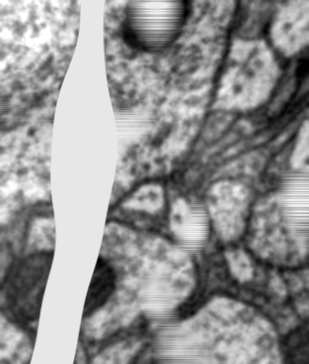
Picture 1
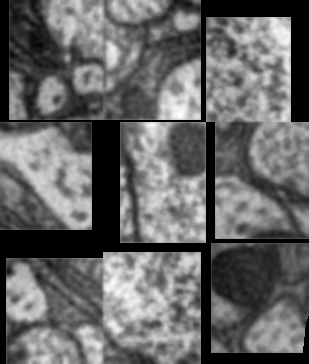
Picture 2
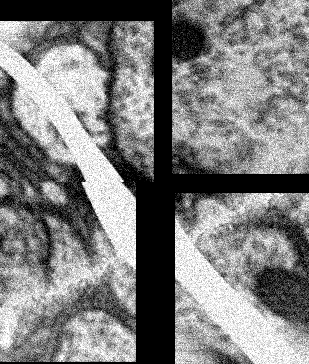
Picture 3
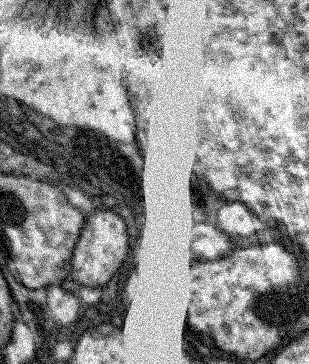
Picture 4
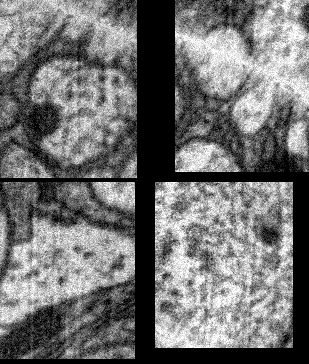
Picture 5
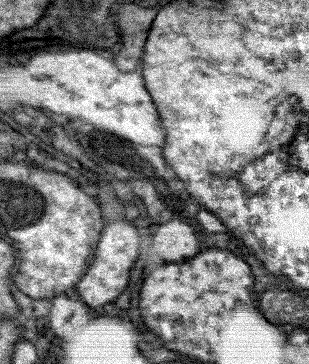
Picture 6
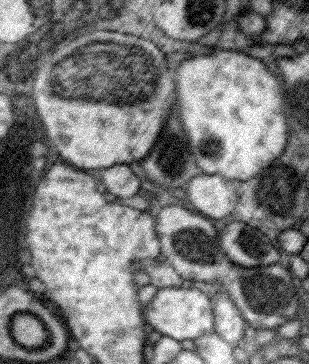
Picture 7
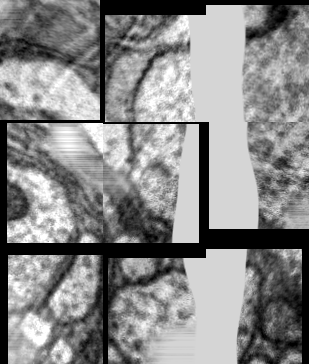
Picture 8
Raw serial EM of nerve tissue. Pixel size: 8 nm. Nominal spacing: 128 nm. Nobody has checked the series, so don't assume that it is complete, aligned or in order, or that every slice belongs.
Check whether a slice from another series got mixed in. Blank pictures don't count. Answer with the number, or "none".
7

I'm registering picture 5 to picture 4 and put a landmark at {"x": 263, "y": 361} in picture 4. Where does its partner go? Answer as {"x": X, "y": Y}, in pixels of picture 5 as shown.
{"x": 55, "y": 165}

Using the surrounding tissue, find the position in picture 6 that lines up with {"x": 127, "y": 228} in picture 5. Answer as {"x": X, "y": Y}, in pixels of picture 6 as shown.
{"x": 6, "y": 40}

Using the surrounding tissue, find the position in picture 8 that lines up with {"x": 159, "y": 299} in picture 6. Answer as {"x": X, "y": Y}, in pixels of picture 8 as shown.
{"x": 124, "y": 313}

